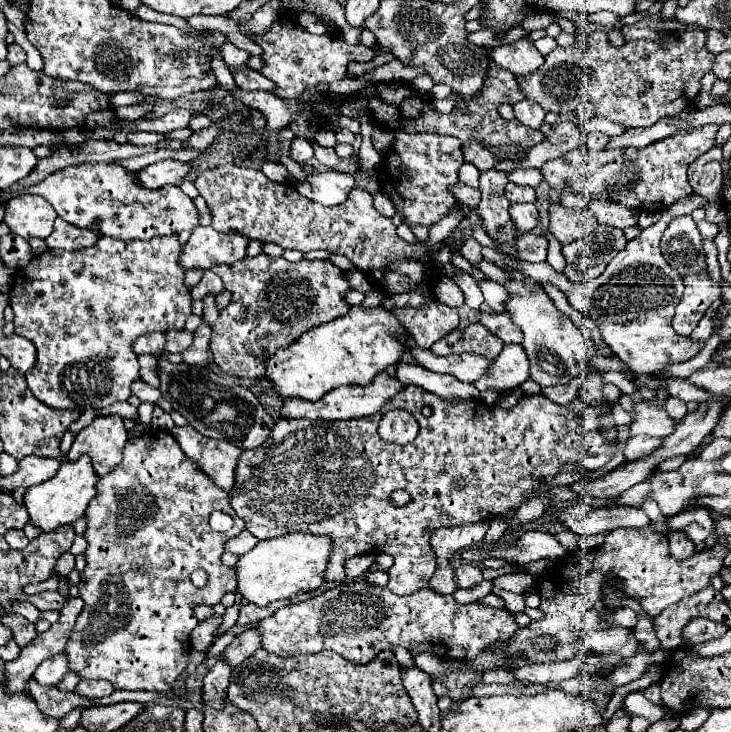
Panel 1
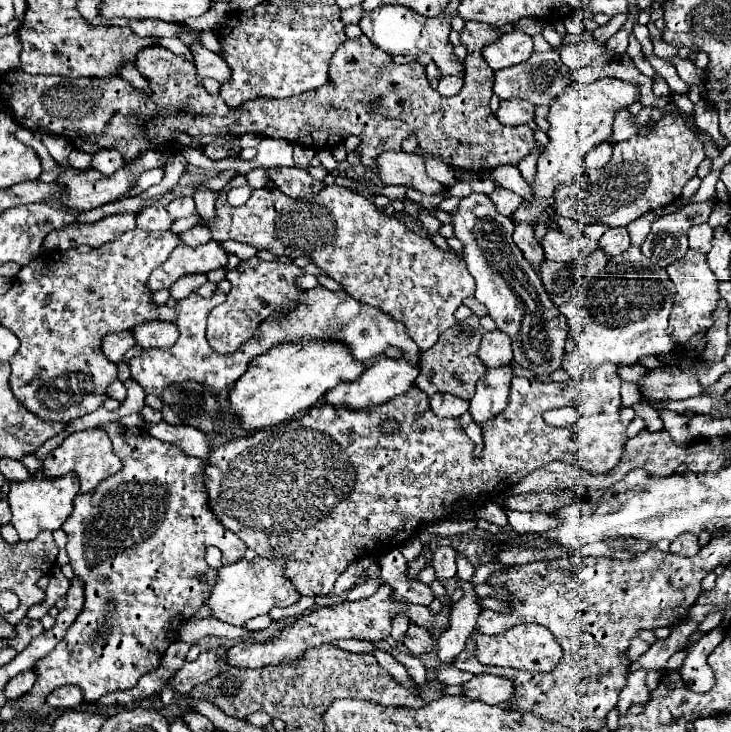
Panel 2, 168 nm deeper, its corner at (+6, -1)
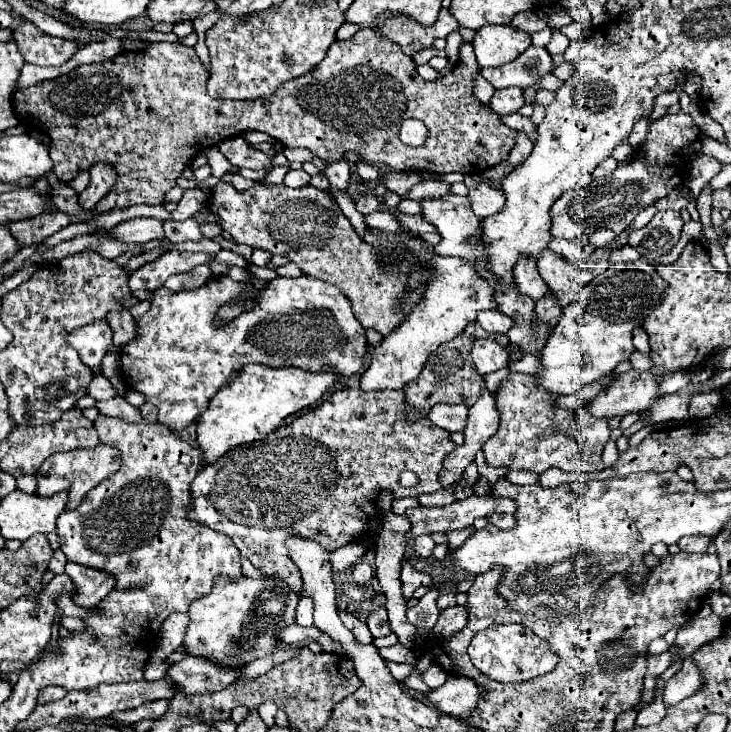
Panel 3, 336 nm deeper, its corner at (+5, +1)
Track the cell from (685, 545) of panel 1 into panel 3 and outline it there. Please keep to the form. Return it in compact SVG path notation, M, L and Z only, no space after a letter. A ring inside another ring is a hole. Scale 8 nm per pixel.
M695 535L695 537L681 537L677 545L685 553L705 553L709 543L711 543L711 537L707 537L707 535Z

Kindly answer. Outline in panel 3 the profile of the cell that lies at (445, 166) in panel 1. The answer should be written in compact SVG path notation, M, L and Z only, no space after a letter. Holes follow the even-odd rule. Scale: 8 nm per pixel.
M405 119L401 123L401 133L399 133L399 139L405 143L405 145L411 145L411 147L417 147L417 145L423 145L427 141L427 127L417 121L417 119Z

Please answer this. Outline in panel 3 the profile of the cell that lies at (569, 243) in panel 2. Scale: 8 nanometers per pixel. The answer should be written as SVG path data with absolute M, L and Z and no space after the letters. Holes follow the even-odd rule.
M549 249L543 251L543 257L537 261L537 269L539 269L541 279L547 283L549 291L555 295L559 307L573 303L577 291L585 285L579 279L577 269L573 265L565 263L563 259L559 259Z

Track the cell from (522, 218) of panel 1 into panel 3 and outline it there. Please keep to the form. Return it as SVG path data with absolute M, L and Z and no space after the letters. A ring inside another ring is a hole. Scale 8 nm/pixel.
M523 257L523 261L515 265L515 283L519 295L539 301L543 295L547 295L547 285L543 285L543 279L539 277L535 263L537 261L527 261L527 257Z

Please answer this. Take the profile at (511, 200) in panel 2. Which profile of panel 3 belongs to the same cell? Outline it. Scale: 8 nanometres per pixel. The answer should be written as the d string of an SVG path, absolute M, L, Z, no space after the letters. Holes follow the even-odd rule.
M465 175L463 183L469 189L467 197L469 197L471 211L473 211L475 217L483 219L483 217L499 213L499 209L503 209L503 201L505 201L505 193L503 191L489 189L477 175Z

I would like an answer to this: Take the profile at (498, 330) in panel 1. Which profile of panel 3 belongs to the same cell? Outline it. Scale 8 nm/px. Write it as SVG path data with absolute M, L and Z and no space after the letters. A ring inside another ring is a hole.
M475 339L473 343L473 363L479 375L487 375L507 367L507 347L501 347L495 339Z

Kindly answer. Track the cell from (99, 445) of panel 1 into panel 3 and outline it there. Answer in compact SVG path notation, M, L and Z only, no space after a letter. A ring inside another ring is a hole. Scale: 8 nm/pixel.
M97 445L95 449L75 449L71 453L55 453L55 457L49 457L39 473L35 475L37 479L37 495L39 497L51 497L53 493L61 493L61 491L67 491L69 495L69 501L65 505L65 511L71 511L75 509L75 505L79 505L79 501L83 501L85 493L91 491L93 487L97 487L105 477L109 477L111 473L119 471L119 451L115 447L109 447L109 445Z

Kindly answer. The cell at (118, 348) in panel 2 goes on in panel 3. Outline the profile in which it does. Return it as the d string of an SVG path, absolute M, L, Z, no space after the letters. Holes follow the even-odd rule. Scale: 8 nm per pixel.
M99 319L83 325L81 329L71 331L65 337L65 341L79 353L83 365L95 367L95 365L101 365L105 349L113 343L111 337L113 337L111 327L107 325L107 321Z

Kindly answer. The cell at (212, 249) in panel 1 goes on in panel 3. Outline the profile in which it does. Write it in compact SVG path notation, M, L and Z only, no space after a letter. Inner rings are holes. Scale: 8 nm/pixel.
M167 251L155 261L149 261L141 265L137 271L129 275L129 287L135 289L159 289L163 287L165 279L173 273L185 273L197 265L203 265L211 259L207 253L177 253L177 251Z

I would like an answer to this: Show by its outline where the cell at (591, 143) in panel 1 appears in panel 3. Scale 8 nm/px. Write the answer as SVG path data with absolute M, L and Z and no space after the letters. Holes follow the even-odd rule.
M609 157L607 161L603 161L603 165L599 165L599 169L595 169L593 177L595 177L595 179L599 179L599 177L609 177L609 175L615 171L615 167L617 167L617 161L615 161L613 157Z

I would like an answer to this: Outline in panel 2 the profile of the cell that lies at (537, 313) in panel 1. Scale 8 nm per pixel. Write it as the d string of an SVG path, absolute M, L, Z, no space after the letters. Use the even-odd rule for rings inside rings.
M472 193L462 199L454 215L456 237L464 243L464 261L476 279L474 297L486 305L496 327L512 337L514 363L530 369L536 377L548 377L562 367L566 357L564 343L568 335L566 317L548 297L542 279L534 273L528 259L512 239L514 223L498 213L492 199L484 193Z

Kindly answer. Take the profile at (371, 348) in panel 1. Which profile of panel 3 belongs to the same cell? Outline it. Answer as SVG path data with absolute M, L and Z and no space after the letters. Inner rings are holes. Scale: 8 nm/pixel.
M245 365L239 373L235 373L235 377L227 381L223 389L219 389L219 393L211 397L205 413L197 421L197 443L201 449L203 465L215 463L233 447L265 439L271 431L275 431L281 425L281 421L287 415L315 405L321 399L321 395L337 383L337 379L339 377L335 377L335 373L303 373L303 369L267 369L267 365Z

